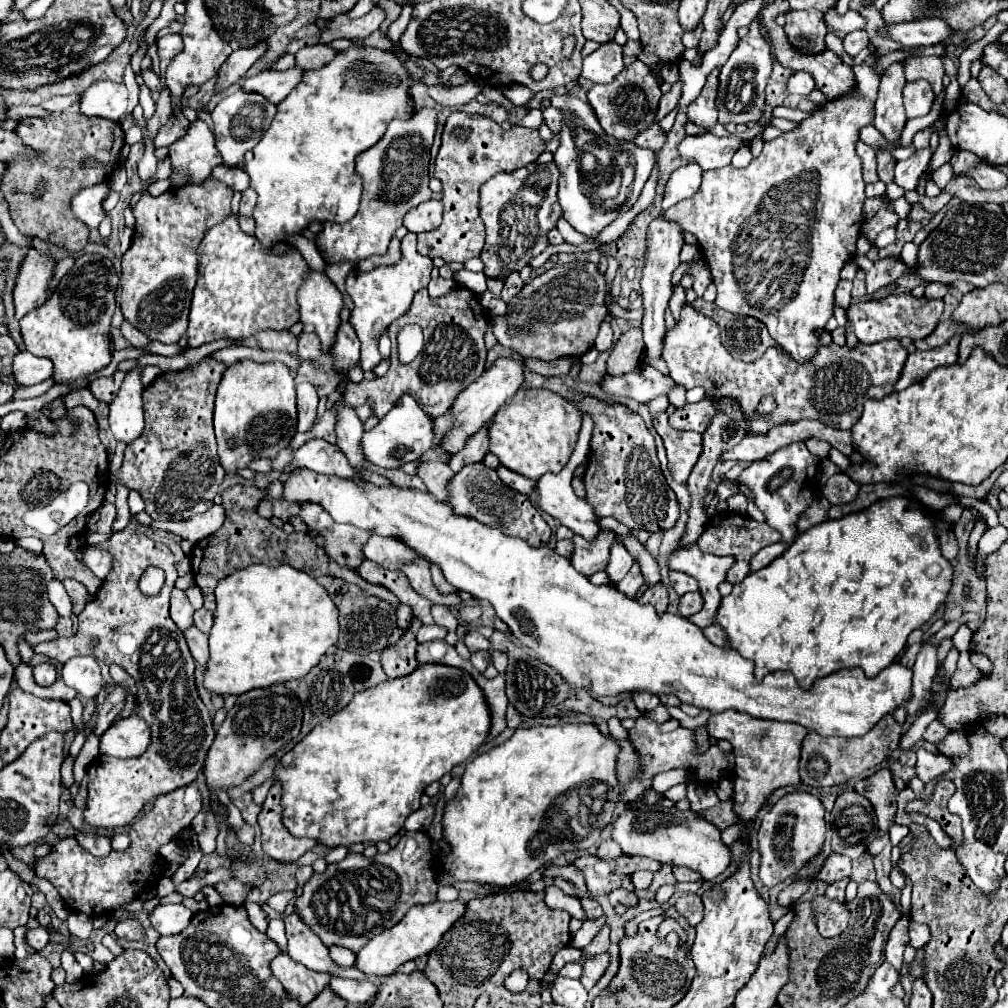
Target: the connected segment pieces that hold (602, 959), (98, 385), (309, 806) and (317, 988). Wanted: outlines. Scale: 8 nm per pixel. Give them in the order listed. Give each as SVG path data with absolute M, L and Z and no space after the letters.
M582 951L582 956L585 963L583 965L581 983L583 983L583 987L589 991L589 989L599 981L599 977L605 973L605 969L607 969L607 965L609 965L609 953L586 957L586 954Z
M97 377L91 385L89 385L91 393L105 403L111 403L115 397L115 387L113 387L113 377Z
M427 663L419 665L413 673L399 677L399 679L387 679L381 685L369 687L365 691L359 691L351 703L335 713L335 717L321 721L301 743L297 743L281 761L281 767L277 769L277 781L283 783L283 825L297 837L313 837L319 843L327 847L337 847L337 845L353 845L353 843L377 843L377 841L389 841L395 833L401 831L405 819L419 809L419 799L425 791L427 785L439 781L445 773L451 773L451 769L469 757L475 755L475 751L487 741L491 729L491 709L489 703L481 691L481 687L475 683L475 679L465 673L463 669L449 667L449 665L437 665L437 663Z
M286 953L279 954L271 961L271 971L281 981L287 995L291 999L295 997L301 1007L311 1003L331 979L327 973L307 970L307 967L293 961Z

